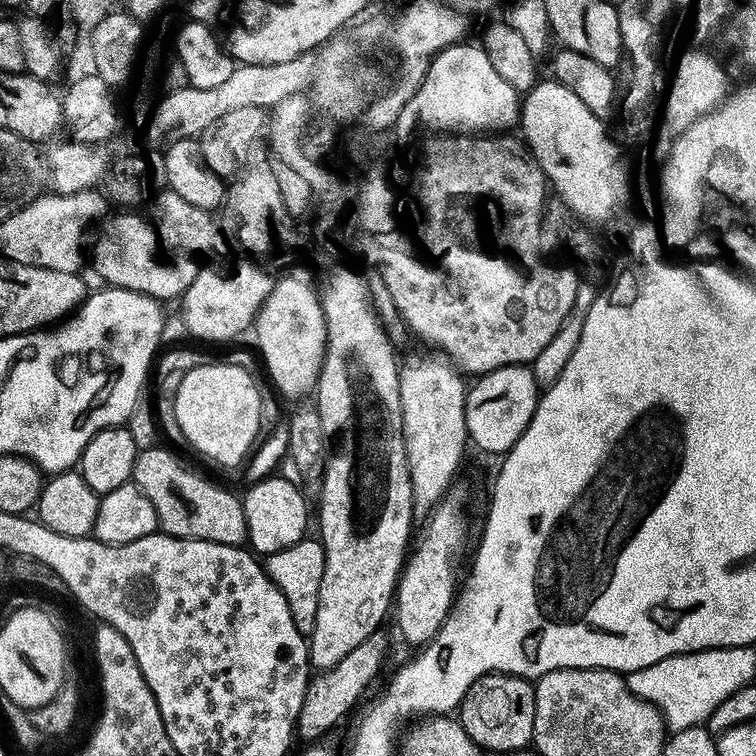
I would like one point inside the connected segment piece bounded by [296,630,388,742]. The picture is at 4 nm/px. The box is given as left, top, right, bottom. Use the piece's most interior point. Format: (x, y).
(332, 692)

